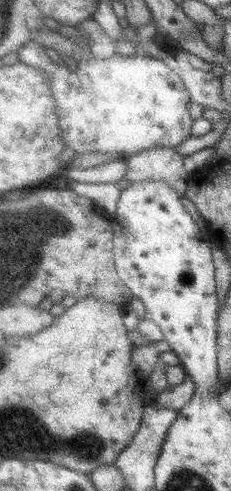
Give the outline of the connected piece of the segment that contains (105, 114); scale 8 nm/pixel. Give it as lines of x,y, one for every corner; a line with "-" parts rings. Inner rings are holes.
31,40
18,49
18,59
33,67
44,69
52,79
51,89
53,89
53,95
51,97
55,99
56,116
59,117
59,125
61,125
61,129
63,129
63,141
67,148
70,148
75,152
76,157
85,152
99,152
102,154
112,154
117,152
124,153
125,157
130,157
130,155
135,155
140,151
154,147
177,147
178,145
181,145
181,143
186,143
192,136
191,128
194,120
191,118
191,113
189,113
191,101
184,81
164,61
151,56
151,54
150,56
140,56
139,58
136,55
114,55
110,59
104,60
93,56
92,59
79,61
76,71
71,71
66,66
60,66
59,64
52,62
50,57
47,56
44,46

